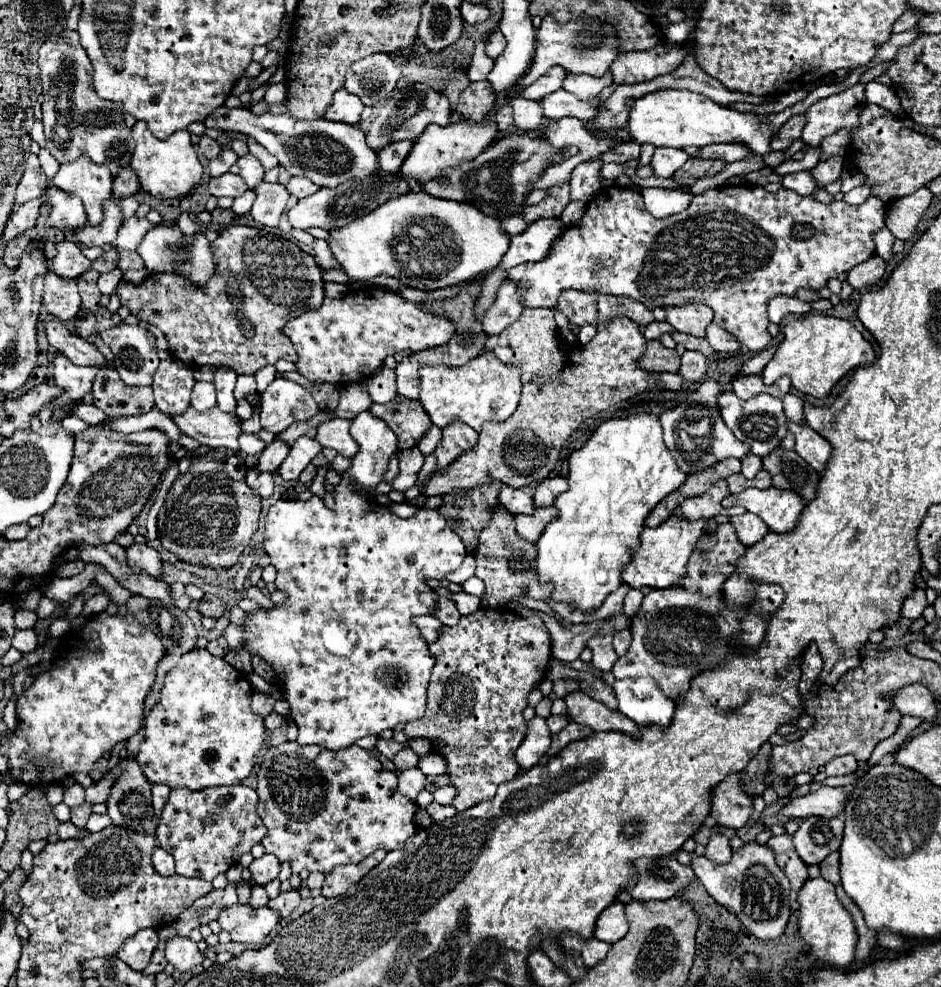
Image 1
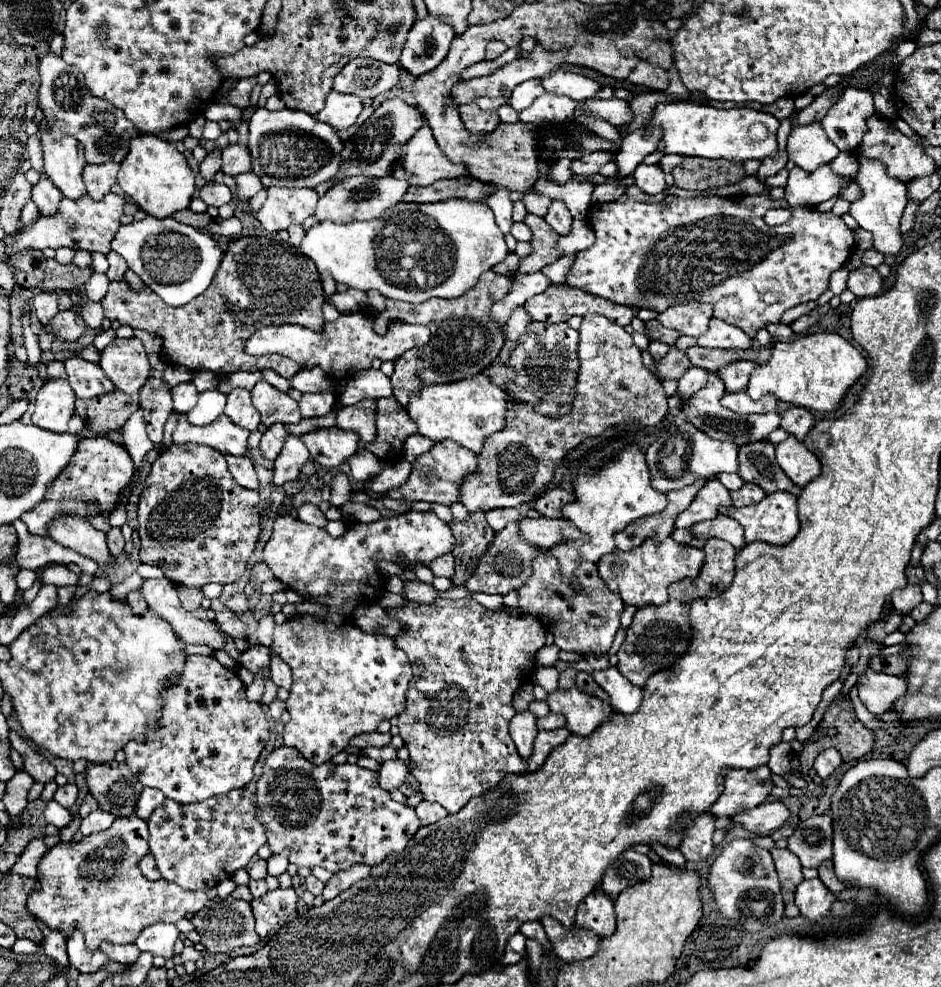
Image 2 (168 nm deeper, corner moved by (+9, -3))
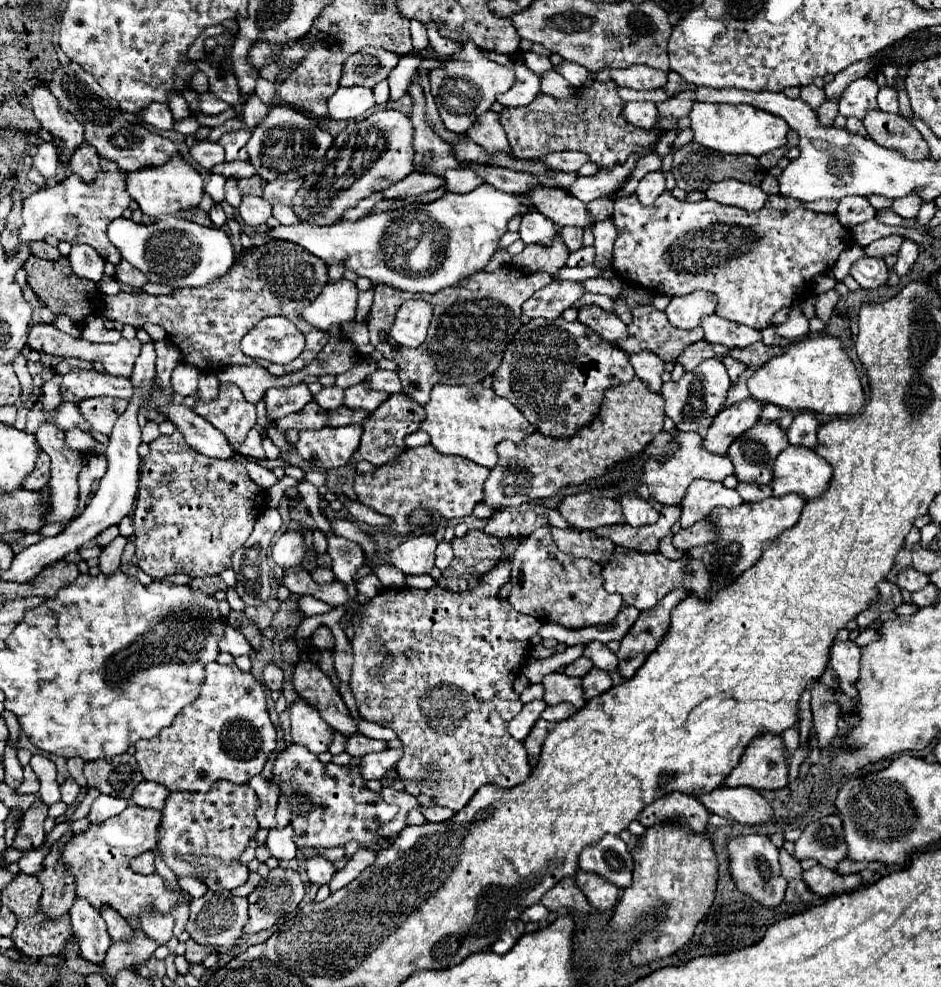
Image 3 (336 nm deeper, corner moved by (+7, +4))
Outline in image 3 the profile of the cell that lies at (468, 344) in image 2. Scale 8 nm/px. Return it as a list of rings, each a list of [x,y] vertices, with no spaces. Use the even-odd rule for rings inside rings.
[[[500,267],[492,273],[478,271],[470,279],[458,283],[458,287],[446,287],[434,295],[420,293],[408,295],[386,283],[376,287],[374,305],[370,311],[372,345],[388,359],[398,363],[398,375],[404,393],[420,405],[426,405],[430,391],[438,383],[446,385],[472,385],[480,383],[484,377],[492,375],[500,361],[506,345],[512,341],[516,329],[522,325],[522,303],[530,299],[538,289],[546,287],[552,277],[546,271],[518,271],[516,267]],[[406,299],[424,299],[434,307],[434,317],[430,323],[430,337],[424,345],[408,349],[398,345],[386,331],[390,331],[398,307]]]

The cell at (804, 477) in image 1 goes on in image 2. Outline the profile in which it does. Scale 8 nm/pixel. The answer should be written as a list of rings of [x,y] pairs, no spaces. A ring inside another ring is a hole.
[[[762,440],[754,444],[746,444],[738,450],[740,458],[740,478],[744,482],[756,482],[766,494],[776,492],[776,490],[786,490],[792,492],[792,480],[780,470],[780,464],[776,462],[776,446]]]

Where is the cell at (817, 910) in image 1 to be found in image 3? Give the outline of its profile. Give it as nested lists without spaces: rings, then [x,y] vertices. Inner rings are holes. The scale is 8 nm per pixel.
[[[814,865],[812,869],[804,871],[806,885],[820,897],[832,897],[840,893],[852,893],[862,885],[860,875],[838,875],[822,865]]]

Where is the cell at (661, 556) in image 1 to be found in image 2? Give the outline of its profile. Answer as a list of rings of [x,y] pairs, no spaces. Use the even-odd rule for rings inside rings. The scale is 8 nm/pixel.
[[[668,536],[664,542],[656,542],[656,540],[644,540],[638,548],[634,550],[628,550],[628,552],[612,552],[608,554],[606,558],[602,558],[598,562],[598,572],[602,576],[602,580],[608,584],[608,588],[612,592],[618,592],[620,598],[626,602],[626,604],[634,604],[636,608],[640,606],[646,606],[646,604],[664,604],[668,602],[668,586],[676,580],[682,580],[682,578],[696,578],[700,566],[704,562],[704,552],[700,548],[694,548],[694,546],[684,546],[680,542],[676,542],[672,536]]]

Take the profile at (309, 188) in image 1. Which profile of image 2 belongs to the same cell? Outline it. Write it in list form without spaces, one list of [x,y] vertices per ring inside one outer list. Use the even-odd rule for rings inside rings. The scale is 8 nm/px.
[[[268,188],[268,198],[264,206],[258,210],[256,218],[260,220],[266,232],[286,230],[292,224],[302,224],[314,212],[316,200],[318,200],[318,194],[316,190],[310,190],[310,188]]]

